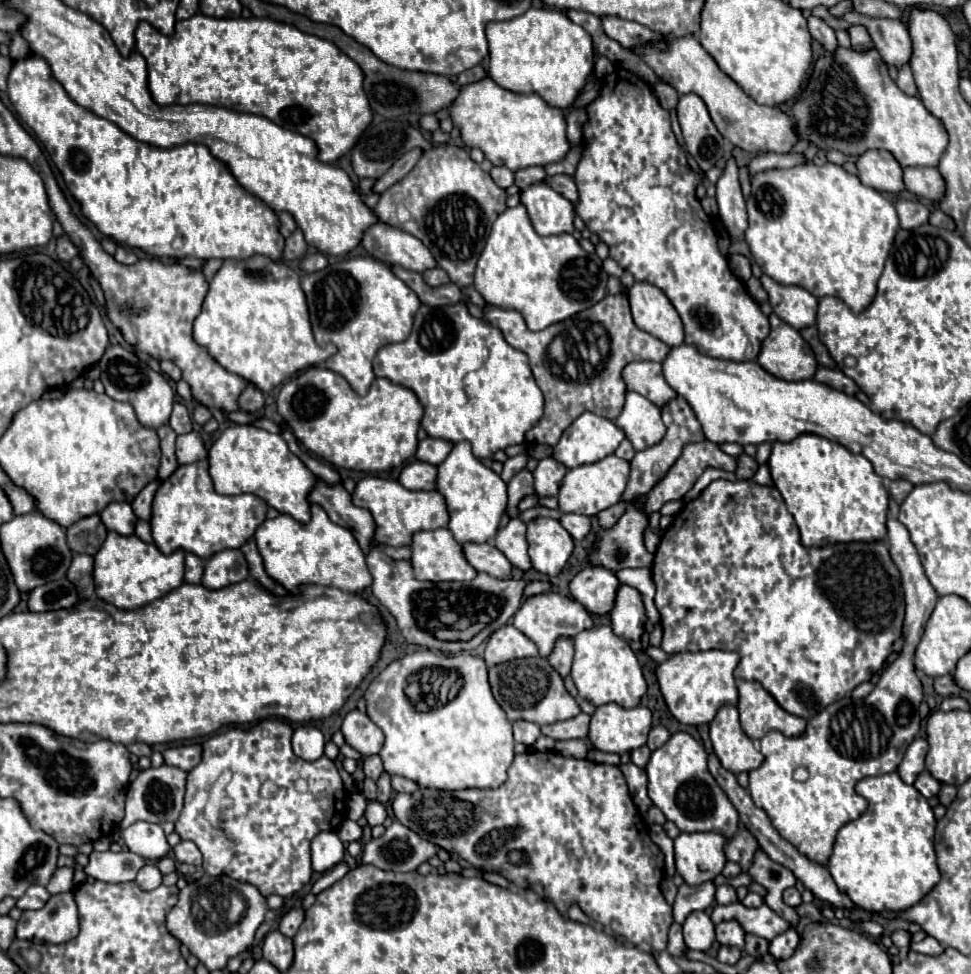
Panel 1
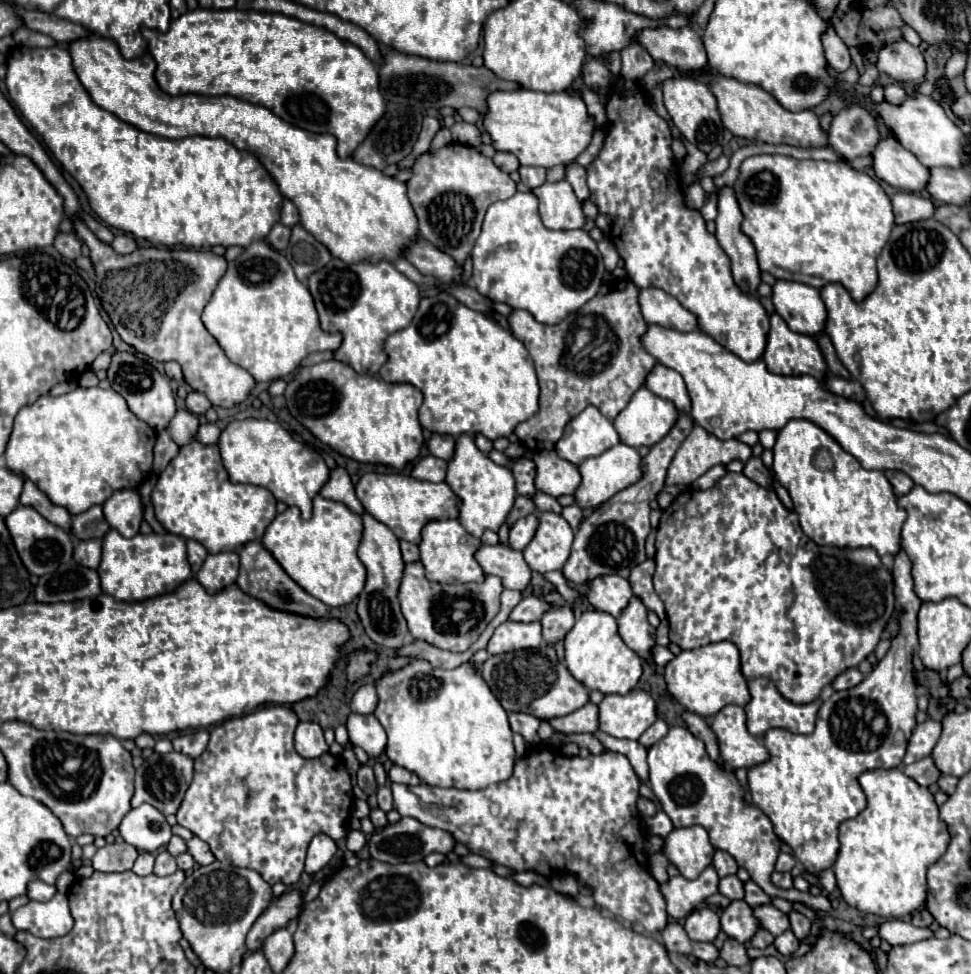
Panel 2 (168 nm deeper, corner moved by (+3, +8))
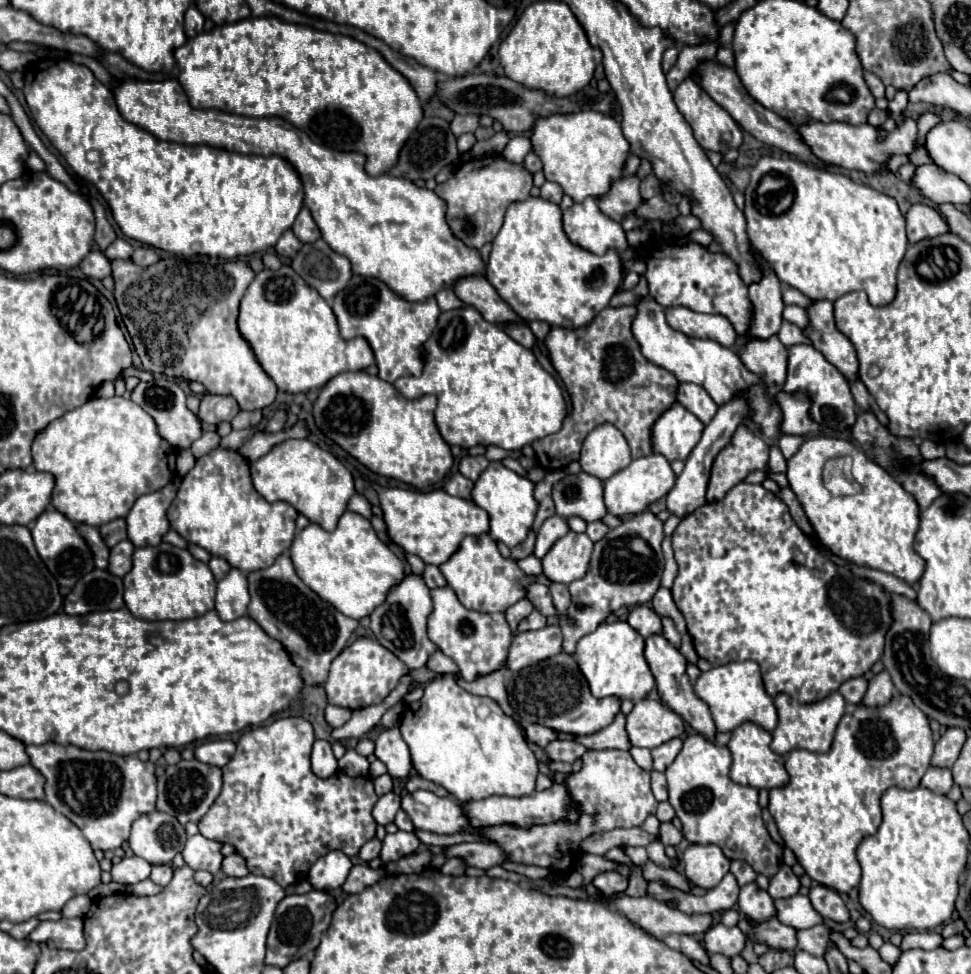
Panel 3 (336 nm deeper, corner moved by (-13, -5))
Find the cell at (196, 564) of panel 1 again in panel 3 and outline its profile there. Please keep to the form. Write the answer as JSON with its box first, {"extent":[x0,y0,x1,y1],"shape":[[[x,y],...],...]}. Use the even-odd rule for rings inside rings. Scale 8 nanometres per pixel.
{"extent":[208,556,230,582],"shape":[[[212,556],[212,558],[210,558],[208,566],[210,566],[210,570],[212,570],[212,574],[214,574],[214,580],[216,580],[216,582],[218,582],[218,580],[222,580],[222,578],[228,574],[228,570],[230,570],[230,564],[228,564],[226,560],[222,560],[222,558],[216,558],[216,556]]]}

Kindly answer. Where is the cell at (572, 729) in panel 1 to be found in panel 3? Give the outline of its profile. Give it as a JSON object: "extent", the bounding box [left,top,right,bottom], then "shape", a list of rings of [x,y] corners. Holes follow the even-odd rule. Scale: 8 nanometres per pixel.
{"extent":[576,712,628,750],"shape":[[[618,712],[616,718],[612,720],[612,724],[608,724],[606,728],[588,734],[588,736],[576,736],[576,742],[584,744],[586,748],[592,750],[606,750],[606,748],[616,748],[616,750],[628,750],[628,734],[624,732],[624,714]]]}

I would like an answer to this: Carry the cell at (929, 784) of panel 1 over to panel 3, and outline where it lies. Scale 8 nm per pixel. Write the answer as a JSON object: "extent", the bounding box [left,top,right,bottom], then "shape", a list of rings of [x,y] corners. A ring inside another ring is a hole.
{"extent":[920,768,954,794],"shape":[[[928,768],[920,786],[932,790],[934,794],[948,794],[950,788],[954,786],[952,772],[948,768]]]}

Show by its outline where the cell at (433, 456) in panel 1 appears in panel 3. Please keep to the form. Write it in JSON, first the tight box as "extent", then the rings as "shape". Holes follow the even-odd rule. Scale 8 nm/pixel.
{"extent":[458,454,488,480],"shape":[[[464,454],[464,456],[460,458],[458,470],[460,470],[466,478],[476,480],[486,466],[488,466],[488,458],[486,458],[486,456],[470,456],[470,454]]]}

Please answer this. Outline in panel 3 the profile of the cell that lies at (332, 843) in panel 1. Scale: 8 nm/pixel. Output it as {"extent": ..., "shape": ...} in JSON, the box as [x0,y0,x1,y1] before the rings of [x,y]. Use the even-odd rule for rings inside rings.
{"extent":[308,850,350,890],"shape":[[[332,850],[310,868],[308,882],[316,890],[336,890],[344,884],[350,868],[350,858],[340,850]]]}

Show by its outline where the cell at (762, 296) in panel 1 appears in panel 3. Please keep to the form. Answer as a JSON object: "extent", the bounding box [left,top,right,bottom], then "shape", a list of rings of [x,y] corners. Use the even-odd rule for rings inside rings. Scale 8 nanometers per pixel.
{"extent":[784,306,808,328],"shape":[[[786,306],[784,308],[784,320],[792,322],[800,328],[804,328],[804,324],[808,324],[808,316],[806,316],[804,308],[800,308],[800,306]]]}

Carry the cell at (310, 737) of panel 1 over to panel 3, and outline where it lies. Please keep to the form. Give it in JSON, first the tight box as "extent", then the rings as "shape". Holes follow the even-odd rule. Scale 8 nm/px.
{"extent":[312,740,338,778],"shape":[[[316,740],[312,748],[312,772],[320,778],[328,778],[338,772],[338,760],[332,754],[330,742],[326,740]]]}

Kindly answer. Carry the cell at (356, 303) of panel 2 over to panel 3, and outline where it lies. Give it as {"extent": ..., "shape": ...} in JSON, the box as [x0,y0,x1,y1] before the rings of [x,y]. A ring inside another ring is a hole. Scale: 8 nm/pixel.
{"extent":[332,274,440,382],"shape":[[[354,274],[348,286],[334,296],[332,310],[338,318],[340,336],[344,340],[352,340],[356,336],[368,340],[376,358],[378,378],[394,382],[402,376],[420,376],[420,348],[436,328],[436,320],[440,314],[436,298],[430,296],[424,302],[408,302],[396,292],[392,292],[382,280]]]}

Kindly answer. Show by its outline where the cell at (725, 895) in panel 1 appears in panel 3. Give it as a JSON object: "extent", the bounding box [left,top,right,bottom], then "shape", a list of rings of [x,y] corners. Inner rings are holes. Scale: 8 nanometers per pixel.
{"extent":[738,882,776,922],"shape":[[[754,882],[740,888],[738,908],[742,914],[746,914],[754,922],[764,922],[776,914],[774,900],[768,896],[768,892],[758,890],[758,886]]]}

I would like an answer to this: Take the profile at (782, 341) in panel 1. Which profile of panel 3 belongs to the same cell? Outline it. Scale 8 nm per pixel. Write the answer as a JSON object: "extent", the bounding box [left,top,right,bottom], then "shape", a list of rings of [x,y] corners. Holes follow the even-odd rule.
{"extent":[784,344,856,430],"shape":[[[794,344],[788,350],[788,376],[784,382],[784,392],[796,392],[804,390],[812,398],[812,414],[814,420],[826,428],[832,430],[844,430],[850,428],[856,420],[856,402],[852,398],[848,380],[842,376],[842,372],[830,364],[816,348],[810,344]]]}

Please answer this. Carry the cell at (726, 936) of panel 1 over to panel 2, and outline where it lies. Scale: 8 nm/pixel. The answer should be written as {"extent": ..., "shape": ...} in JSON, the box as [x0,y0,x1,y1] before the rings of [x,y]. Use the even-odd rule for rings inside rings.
{"extent":[720,901,760,943],"shape":[[[732,901],[720,919],[722,931],[740,943],[750,941],[752,935],[756,935],[760,929],[760,921],[752,915],[752,907],[746,901]]]}

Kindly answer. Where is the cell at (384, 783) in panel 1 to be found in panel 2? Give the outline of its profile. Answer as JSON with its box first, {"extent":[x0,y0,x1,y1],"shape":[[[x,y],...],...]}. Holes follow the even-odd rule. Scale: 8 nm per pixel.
{"extent":[378,785,392,813],"shape":[[[384,785],[384,787],[378,787],[378,807],[388,813],[392,811],[392,793],[390,793],[390,787]]]}

